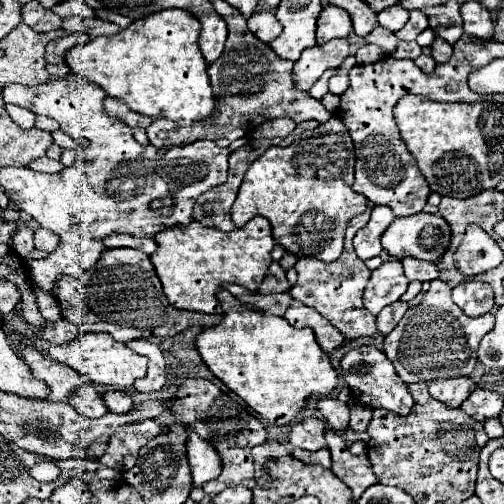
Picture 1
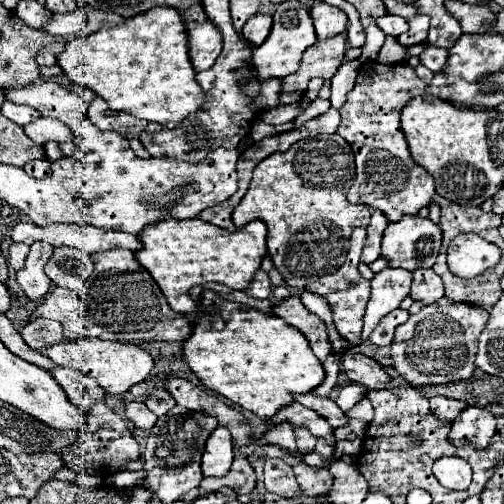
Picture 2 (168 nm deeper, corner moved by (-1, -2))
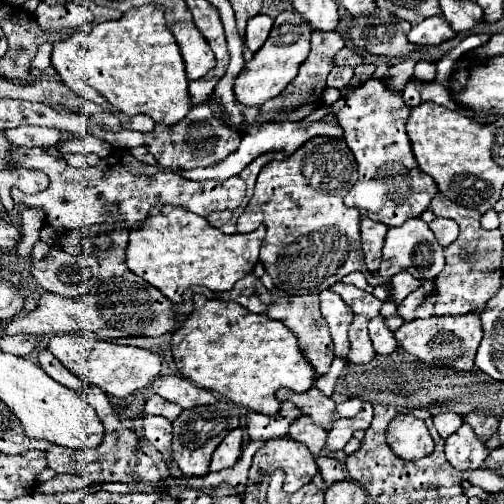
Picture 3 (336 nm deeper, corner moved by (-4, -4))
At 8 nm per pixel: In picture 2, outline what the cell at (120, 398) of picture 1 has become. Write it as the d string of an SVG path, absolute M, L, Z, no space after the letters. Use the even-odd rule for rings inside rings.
M129 402L125 406L125 416L141 430L151 430L157 422L157 414L153 414L149 408L145 408L143 402Z

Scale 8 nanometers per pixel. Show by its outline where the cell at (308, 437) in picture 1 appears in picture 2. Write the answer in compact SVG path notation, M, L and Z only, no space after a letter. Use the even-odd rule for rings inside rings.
M305 426L295 428L295 440L297 440L297 446L299 446L299 450L301 450L303 454L313 452L315 442L317 442L317 438L315 438L315 436L305 428Z

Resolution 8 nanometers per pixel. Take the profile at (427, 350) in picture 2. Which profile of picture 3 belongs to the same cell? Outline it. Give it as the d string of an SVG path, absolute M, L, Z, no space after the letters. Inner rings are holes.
M476 312L462 314L462 316L448 316L448 318L416 318L412 322L404 322L396 332L394 338L398 346L416 358L420 364L426 366L448 366L454 370L472 370L474 356L482 340L482 322Z

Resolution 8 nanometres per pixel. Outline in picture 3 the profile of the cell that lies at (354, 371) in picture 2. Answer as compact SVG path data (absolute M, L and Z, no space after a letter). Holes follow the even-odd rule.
M322 290L318 296L320 296L322 318L328 322L328 328L332 334L334 356L348 360L348 350L350 350L348 326L352 322L352 310L332 290Z

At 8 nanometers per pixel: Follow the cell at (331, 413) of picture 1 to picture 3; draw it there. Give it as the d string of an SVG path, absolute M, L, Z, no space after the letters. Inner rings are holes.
M280 388L276 392L276 396L280 400L294 402L304 414L308 414L318 426L322 426L326 430L336 422L336 402L328 396L324 396L318 388L310 388L304 394L296 394L288 388Z

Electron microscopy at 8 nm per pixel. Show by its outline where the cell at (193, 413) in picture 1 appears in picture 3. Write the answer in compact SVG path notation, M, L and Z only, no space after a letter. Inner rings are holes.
M160 376L152 382L152 390L162 398L180 404L182 408L194 408L218 402L218 398L210 390L204 390L180 376Z

